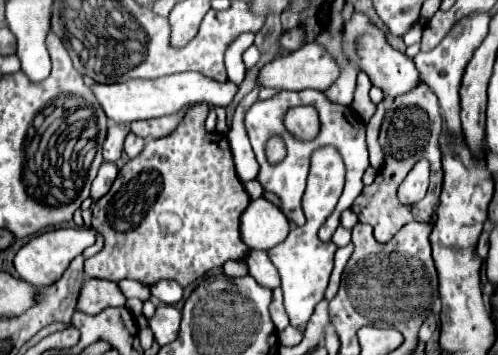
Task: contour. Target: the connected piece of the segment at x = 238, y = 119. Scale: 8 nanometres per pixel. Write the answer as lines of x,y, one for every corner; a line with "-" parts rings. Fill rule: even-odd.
260,84
254,86
254,90
240,102
240,106
236,108
236,114
234,114
234,120
232,120
232,128
228,130
228,140
230,140
230,146
232,146
232,154
234,154
234,164
236,164
236,172
238,172
238,178
242,182
246,180
254,180
260,166
256,162
256,156
252,152
252,146
250,146
250,140
244,132
244,124
242,124
242,112
244,108
248,108
248,104
254,104
258,100
258,92
260,92

